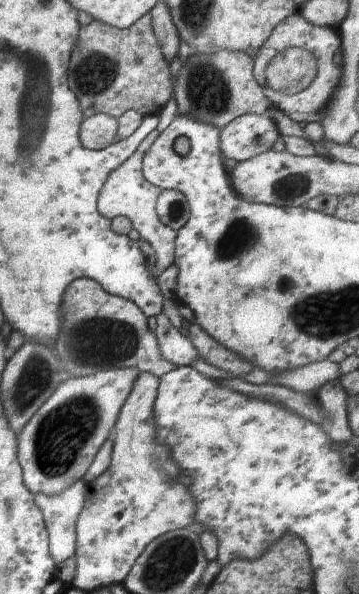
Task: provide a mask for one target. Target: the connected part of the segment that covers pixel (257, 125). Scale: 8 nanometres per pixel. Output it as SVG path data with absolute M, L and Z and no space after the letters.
M244 114L221 130L222 155L237 162L252 159L272 150L286 129L286 125L279 125L263 114Z

